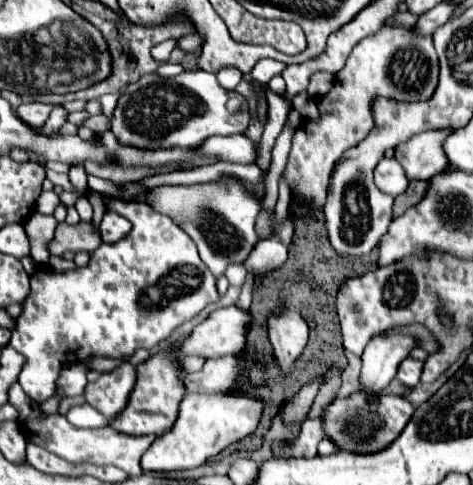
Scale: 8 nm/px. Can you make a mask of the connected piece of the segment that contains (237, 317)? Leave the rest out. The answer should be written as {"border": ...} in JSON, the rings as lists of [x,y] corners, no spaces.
{"border":[[[237,306],[219,308],[205,322],[201,322],[191,336],[185,338],[181,352],[205,358],[219,358],[241,352],[247,342],[249,324],[251,316],[247,310]]]}

